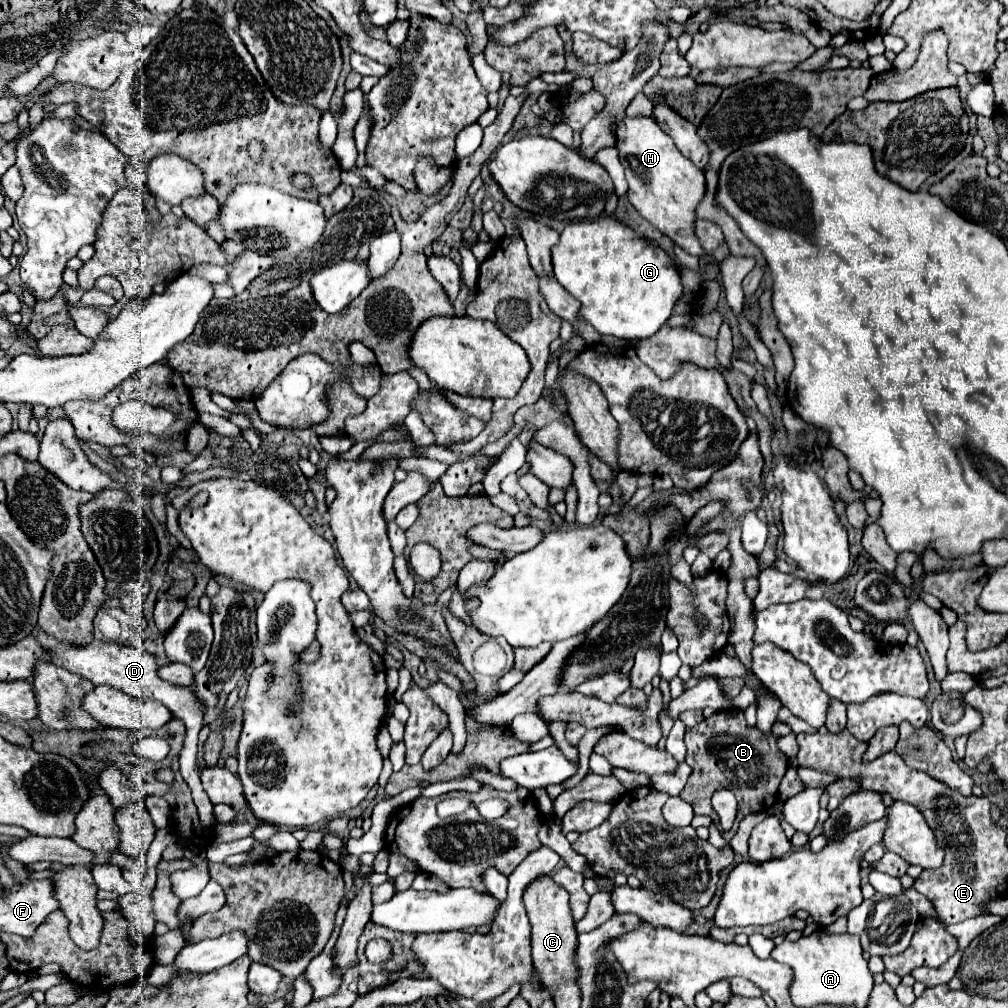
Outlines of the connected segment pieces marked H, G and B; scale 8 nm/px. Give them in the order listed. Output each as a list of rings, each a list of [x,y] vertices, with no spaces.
[[[648,116],[626,118],[616,124],[616,148],[620,162],[626,170],[626,180],[630,184],[628,198],[636,210],[660,232],[670,236],[678,246],[694,256],[704,256],[700,242],[694,236],[696,206],[704,196],[704,172],[692,164],[674,142],[660,130],[660,126]]]
[[[614,218],[570,222],[562,230],[558,244],[552,248],[552,268],[556,280],[580,302],[578,320],[590,324],[600,336],[616,336],[624,340],[642,340],[652,336],[666,324],[674,302],[682,294],[680,276],[672,266],[670,256],[660,246],[646,246],[644,240],[640,240],[638,232]]]
[[[724,710],[724,712],[716,712],[716,714],[708,716],[700,724],[686,730],[684,742],[686,742],[686,748],[688,748],[686,764],[692,768],[692,774],[688,778],[688,784],[680,792],[680,798],[684,802],[692,804],[696,814],[712,814],[710,796],[712,796],[714,790],[718,790],[722,786],[734,790],[734,794],[738,798],[738,818],[744,818],[746,814],[754,814],[754,812],[768,812],[776,804],[778,784],[788,770],[788,758],[778,750],[776,736],[774,734],[764,736],[758,728],[748,728],[742,712]]]

